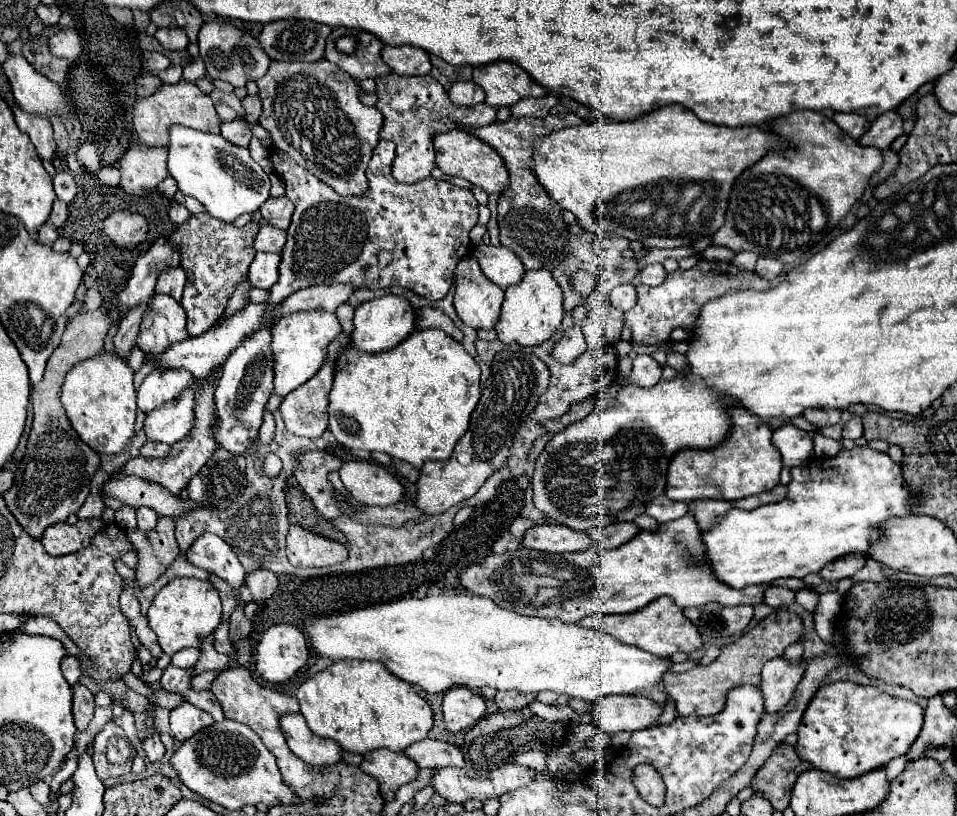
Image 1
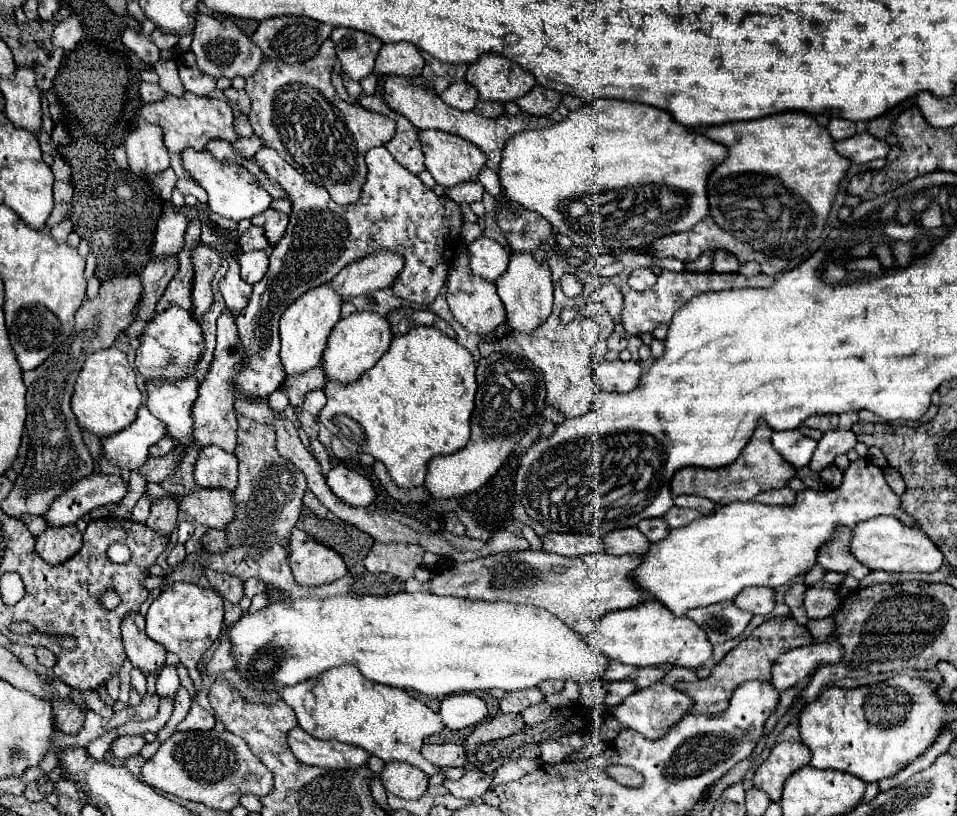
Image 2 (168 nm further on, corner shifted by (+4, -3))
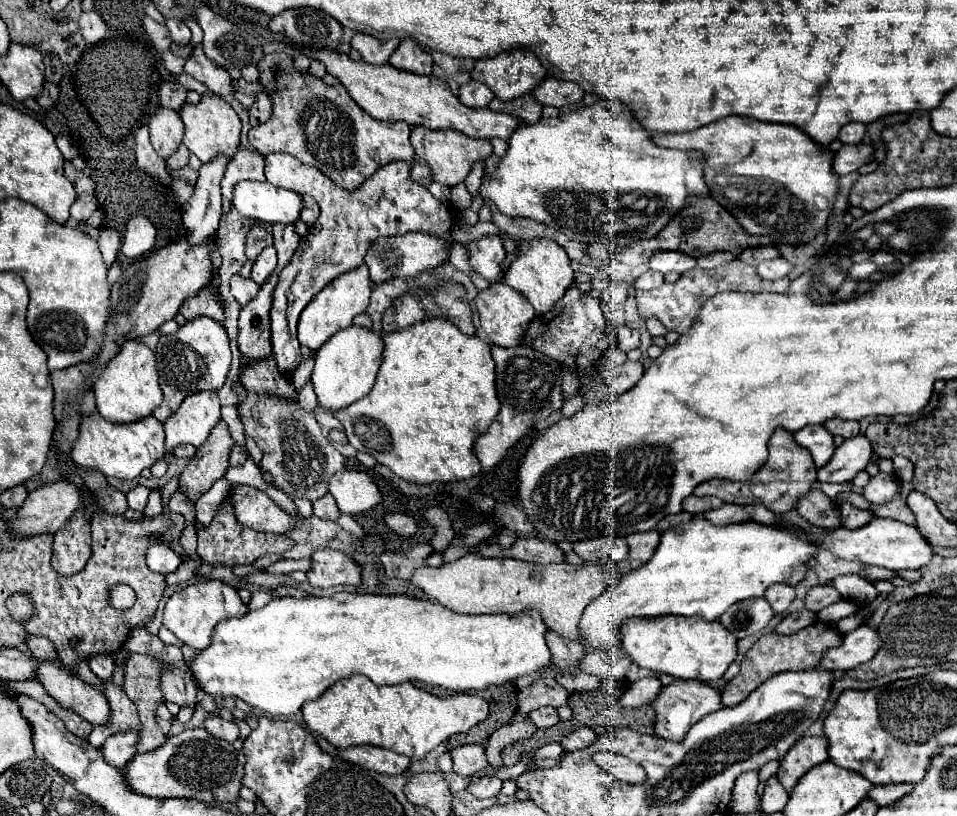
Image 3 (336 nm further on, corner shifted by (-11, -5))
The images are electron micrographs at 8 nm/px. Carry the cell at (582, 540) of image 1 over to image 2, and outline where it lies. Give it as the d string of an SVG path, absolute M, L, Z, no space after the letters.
M548 532L540 536L542 550L560 554L560 556L586 556L592 552L604 552L604 544L600 538L592 534L560 534L560 532Z

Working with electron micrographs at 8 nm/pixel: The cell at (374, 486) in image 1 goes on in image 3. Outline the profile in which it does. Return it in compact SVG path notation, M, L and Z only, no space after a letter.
M355 470L333 474L329 480L329 494L335 498L339 510L351 516L371 510L381 500L371 476L367 472Z

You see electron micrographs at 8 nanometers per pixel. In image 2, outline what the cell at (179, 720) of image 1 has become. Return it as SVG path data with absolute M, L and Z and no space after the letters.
M192 702L192 708L188 716L176 726L178 732L190 732L190 730L212 730L214 728L214 716L206 710L202 710L196 702Z

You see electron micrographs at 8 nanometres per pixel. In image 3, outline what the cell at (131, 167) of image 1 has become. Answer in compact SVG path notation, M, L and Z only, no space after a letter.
M159 106L159 110L149 118L151 144L161 158L169 158L183 140L183 122L177 110Z

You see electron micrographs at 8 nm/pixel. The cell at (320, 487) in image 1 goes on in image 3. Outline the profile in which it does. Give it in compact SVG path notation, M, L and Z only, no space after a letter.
M325 494L325 496L321 496L319 500L313 502L313 514L321 520L337 520L341 512L339 512L333 496Z

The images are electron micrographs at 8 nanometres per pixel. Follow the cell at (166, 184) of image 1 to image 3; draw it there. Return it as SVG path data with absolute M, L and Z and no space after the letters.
M239 148L235 160L229 162L229 176L221 180L221 192L223 198L233 196L233 186L241 180L265 180L263 174L263 156L257 152L247 152L245 148Z

